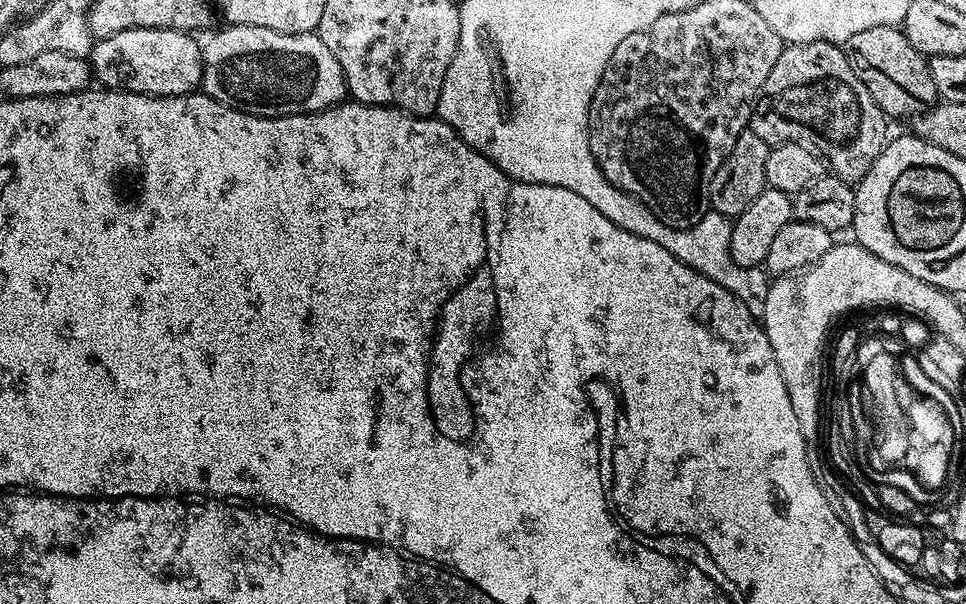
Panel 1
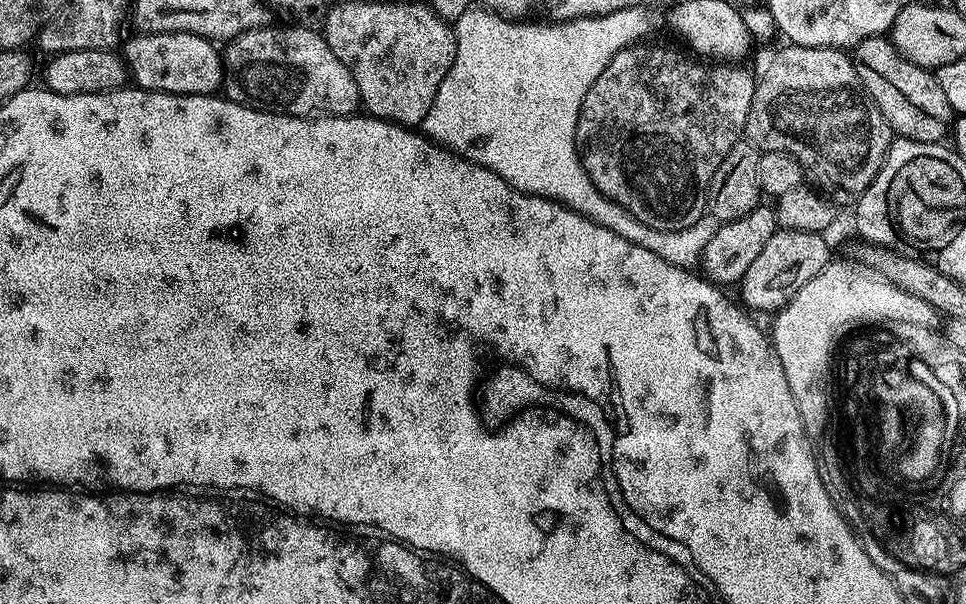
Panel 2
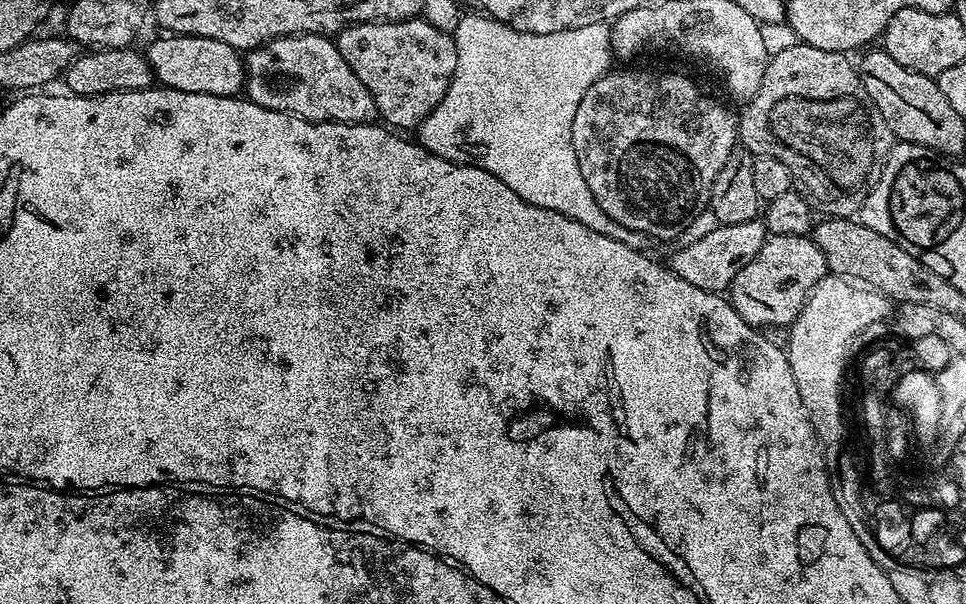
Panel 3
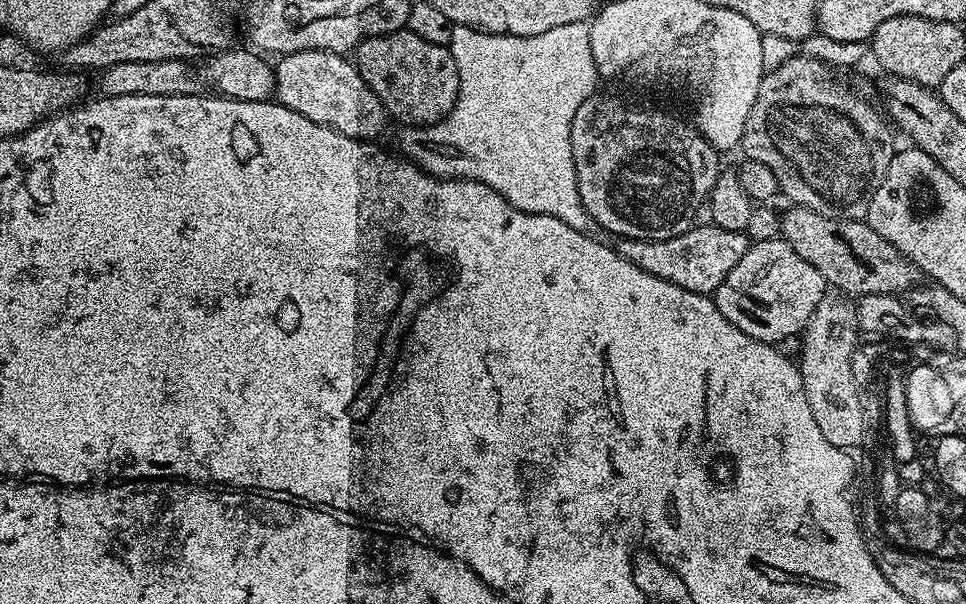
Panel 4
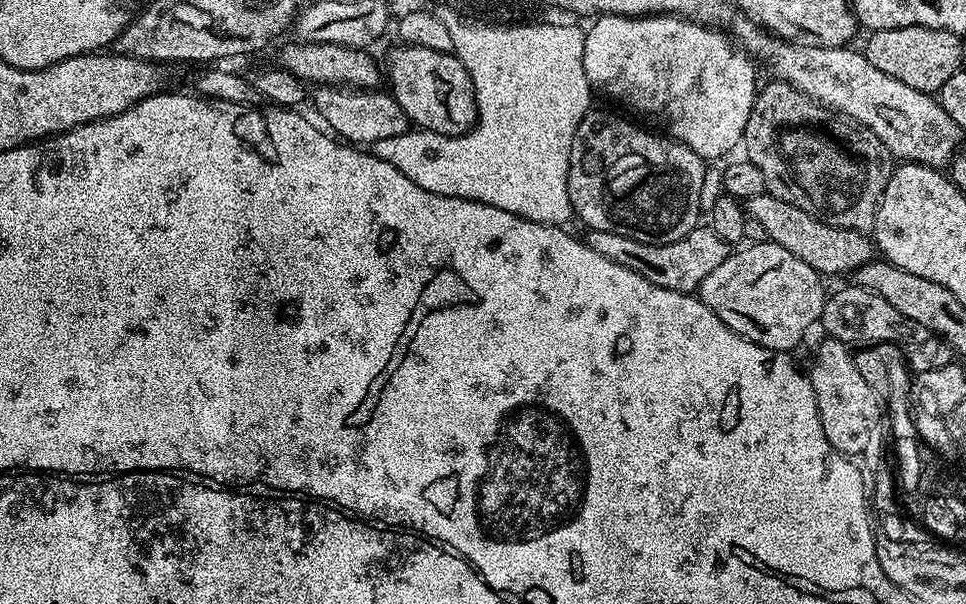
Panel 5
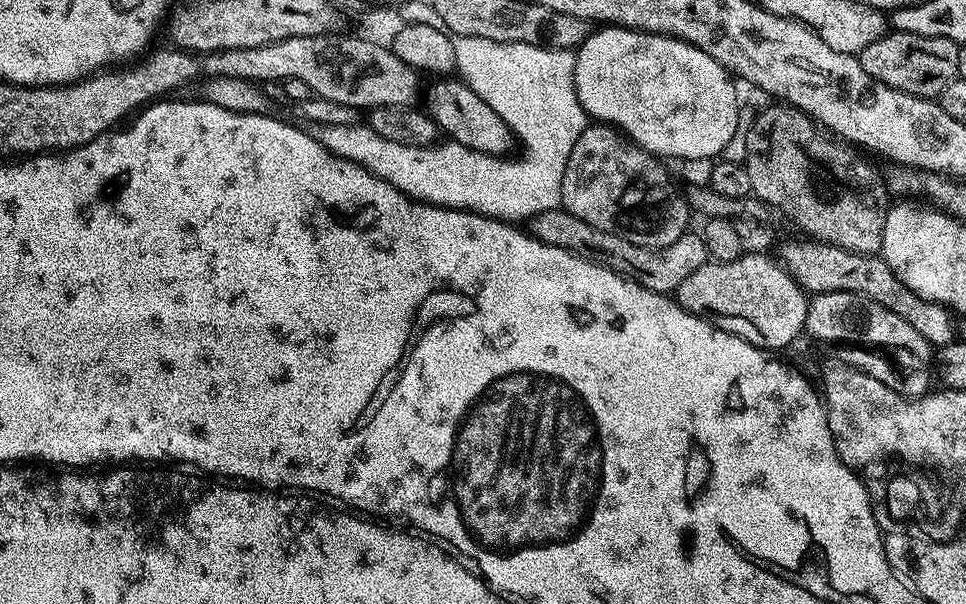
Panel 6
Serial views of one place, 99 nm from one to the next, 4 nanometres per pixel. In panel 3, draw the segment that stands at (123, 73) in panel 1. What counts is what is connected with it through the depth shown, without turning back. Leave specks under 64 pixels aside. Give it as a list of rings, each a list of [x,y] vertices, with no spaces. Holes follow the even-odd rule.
[[[161,35],[161,40],[146,48],[146,55],[157,85],[194,94],[234,96],[244,87],[244,60],[235,48],[218,42],[218,38]]]

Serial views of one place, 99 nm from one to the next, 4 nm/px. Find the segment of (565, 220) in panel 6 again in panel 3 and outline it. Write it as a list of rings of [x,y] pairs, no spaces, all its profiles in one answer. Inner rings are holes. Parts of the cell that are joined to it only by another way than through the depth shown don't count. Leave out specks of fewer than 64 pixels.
[[[760,218],[750,222],[721,224],[710,230],[710,234],[698,238],[698,242],[680,246],[673,254],[672,260],[670,259],[670,267],[678,274],[678,278],[686,278],[690,286],[698,286],[698,290],[720,294],[731,289],[734,278],[738,270],[742,270],[742,266],[750,266],[750,262],[754,262],[768,237],[768,230]]]

